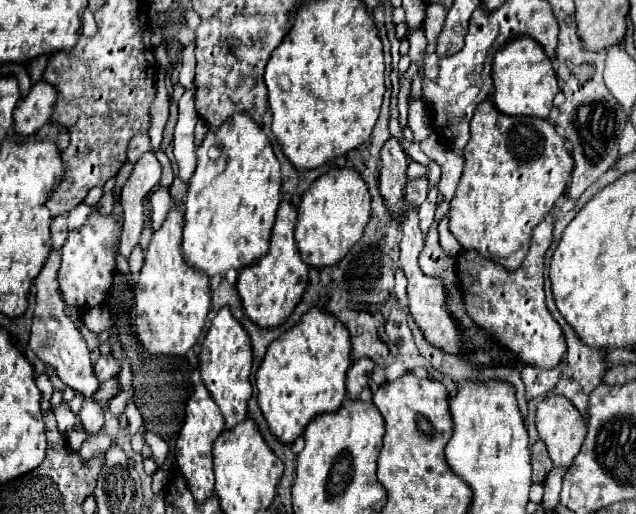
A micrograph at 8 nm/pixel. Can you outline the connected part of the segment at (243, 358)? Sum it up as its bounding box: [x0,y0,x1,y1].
[200,306,252,428]

